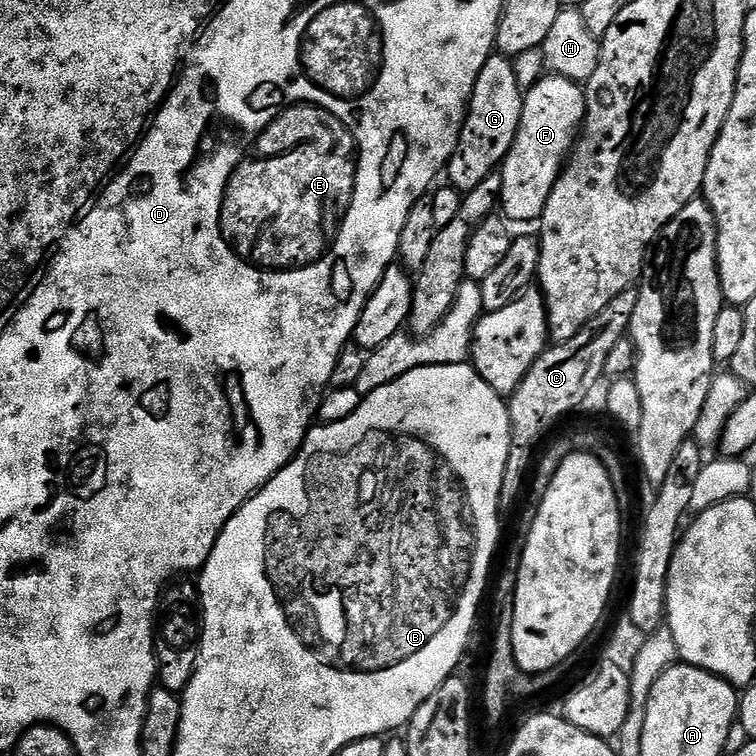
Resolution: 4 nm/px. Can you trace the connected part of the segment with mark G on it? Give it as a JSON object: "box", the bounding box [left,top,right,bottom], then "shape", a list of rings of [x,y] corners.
{"box":[446,54,524,194],"shape":[[[493,54],[486,66],[482,66],[478,82],[474,82],[472,99],[468,101],[468,111],[460,131],[460,141],[446,169],[447,183],[451,187],[462,194],[474,190],[474,186],[486,182],[486,178],[503,165],[514,146],[523,105],[524,92],[518,86],[518,78],[514,78],[511,59],[503,54]]]}

